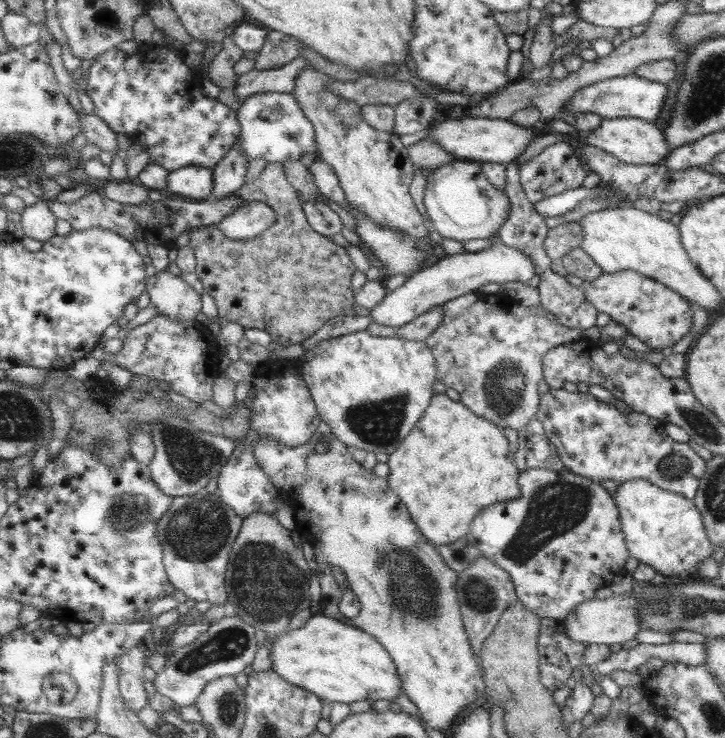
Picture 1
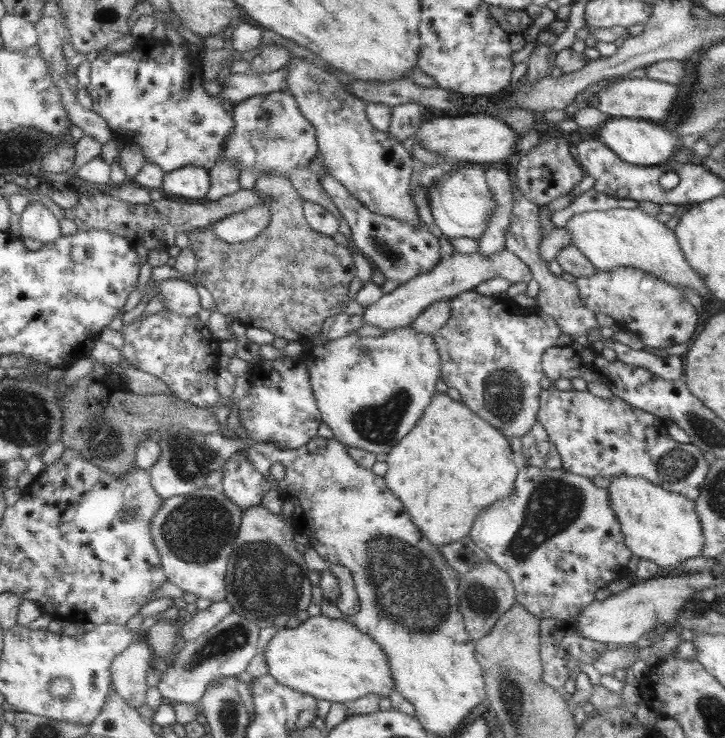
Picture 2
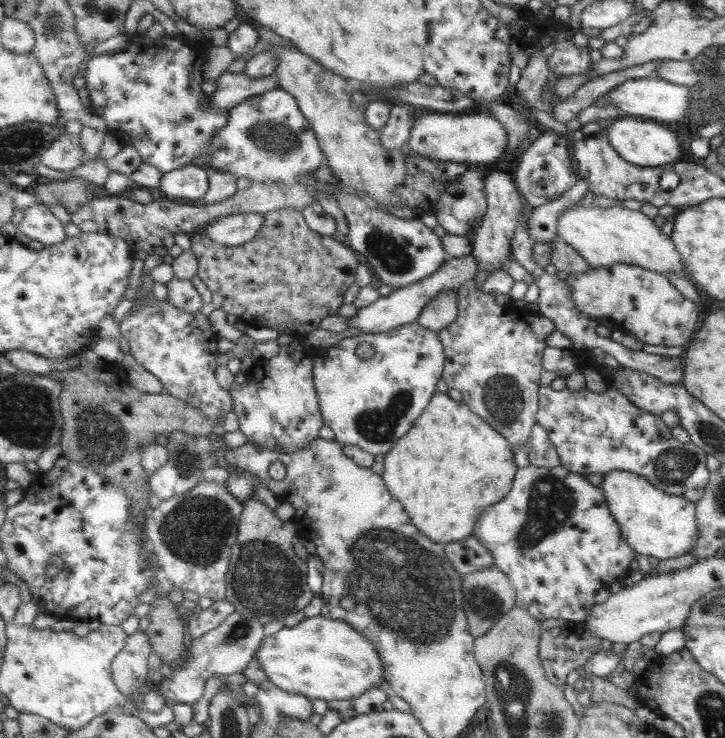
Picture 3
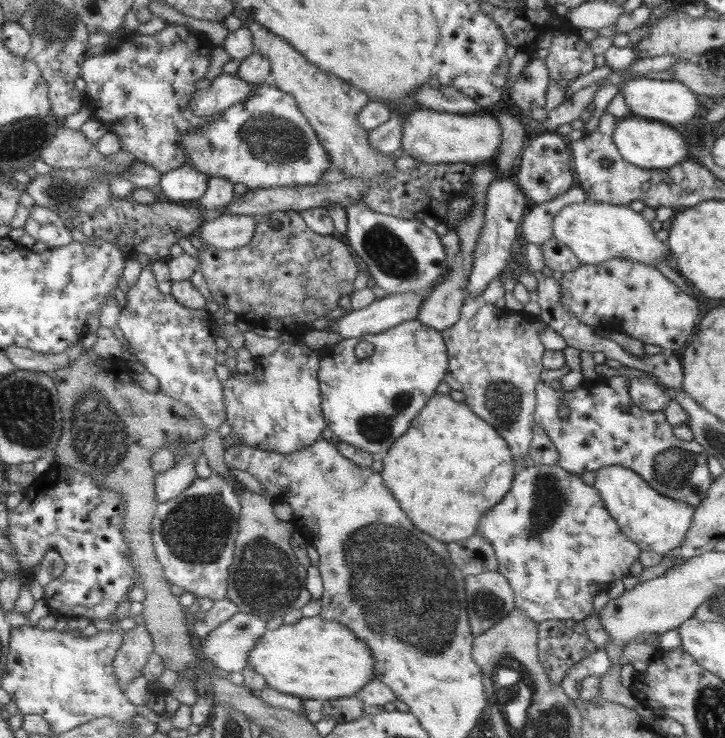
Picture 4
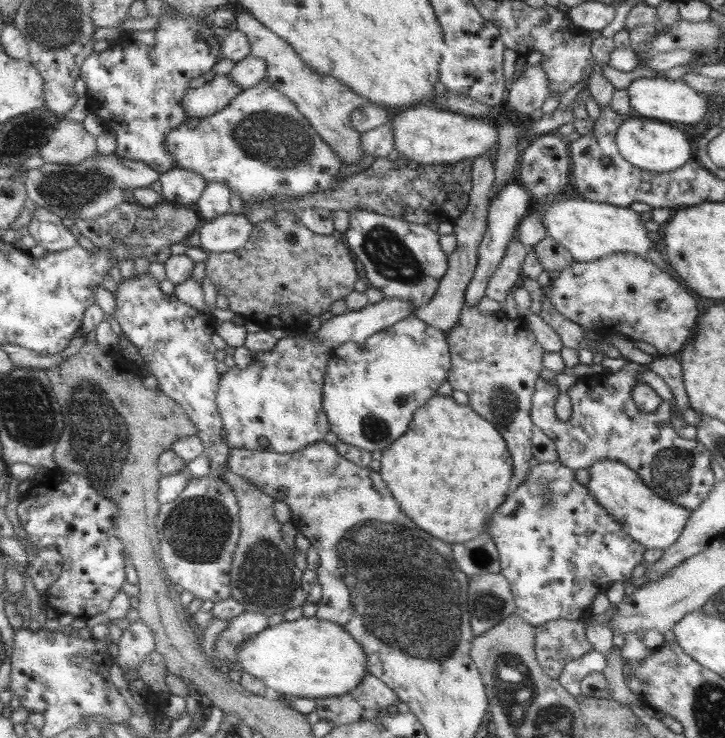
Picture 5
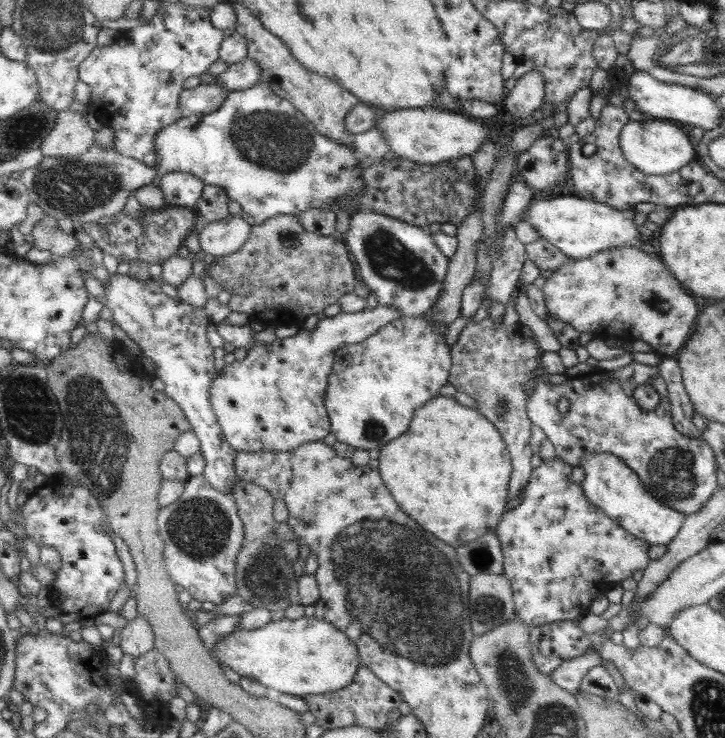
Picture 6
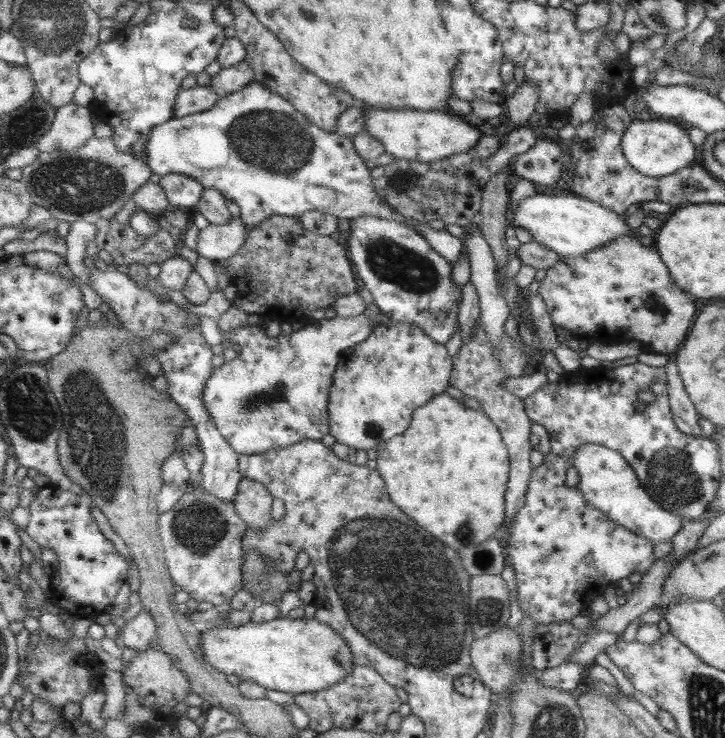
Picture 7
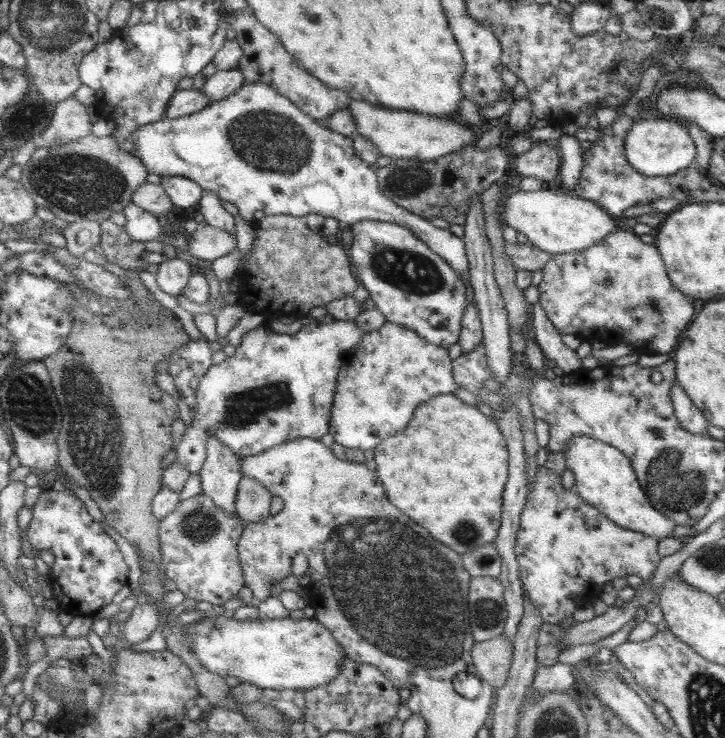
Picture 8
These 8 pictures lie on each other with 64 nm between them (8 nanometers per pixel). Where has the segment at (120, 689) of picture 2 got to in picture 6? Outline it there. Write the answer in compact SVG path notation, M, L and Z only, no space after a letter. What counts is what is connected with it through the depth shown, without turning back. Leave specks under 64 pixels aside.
M137 614L133 620L127 621L120 634L119 646L133 660L156 648L154 628L142 615Z

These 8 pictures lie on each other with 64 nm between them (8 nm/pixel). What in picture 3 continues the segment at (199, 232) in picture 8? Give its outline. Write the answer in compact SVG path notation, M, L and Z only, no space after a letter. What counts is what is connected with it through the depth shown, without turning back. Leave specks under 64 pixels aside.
M256 212L219 217L205 229L209 238L221 246L247 245L259 235L265 215Z

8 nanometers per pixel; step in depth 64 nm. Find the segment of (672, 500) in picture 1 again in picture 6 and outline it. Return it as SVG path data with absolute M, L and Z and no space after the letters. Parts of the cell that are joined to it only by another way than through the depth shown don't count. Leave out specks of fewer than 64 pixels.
M594 450L586 454L579 467L585 473L579 486L588 497L588 502L599 507L605 515L614 519L635 538L644 540L649 546L666 546L678 533L684 515L657 502L657 499L653 498L648 490L645 490L637 475L628 466L625 466L621 458Z

